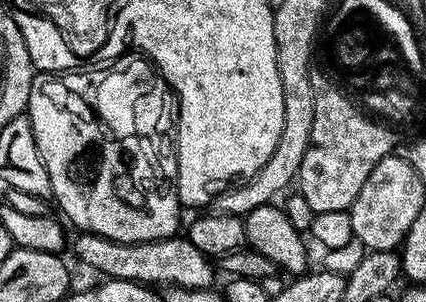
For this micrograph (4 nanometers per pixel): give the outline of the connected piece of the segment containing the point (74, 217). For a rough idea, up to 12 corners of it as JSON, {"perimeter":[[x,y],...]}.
{"perimeter":[[112,62],[133,129],[61,105],[38,72],[27,115],[52,200],[119,243],[174,236],[175,97]]}

